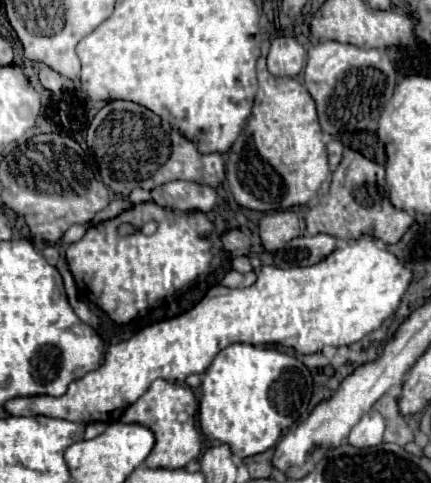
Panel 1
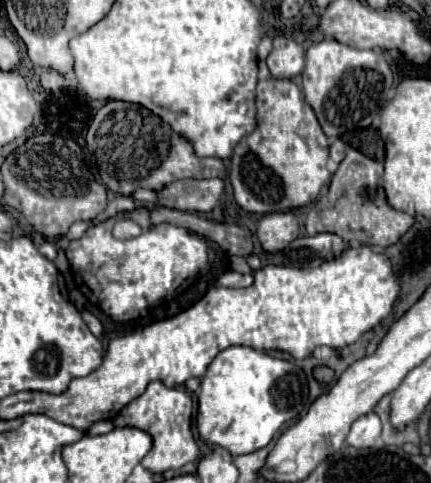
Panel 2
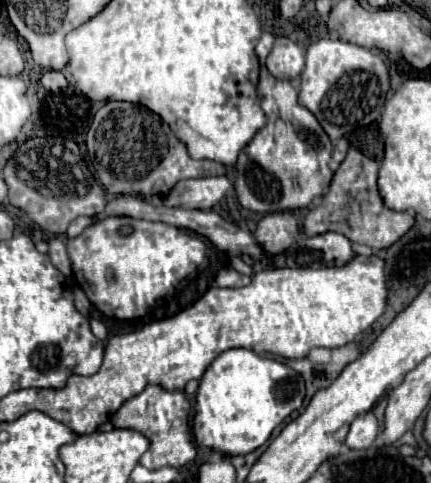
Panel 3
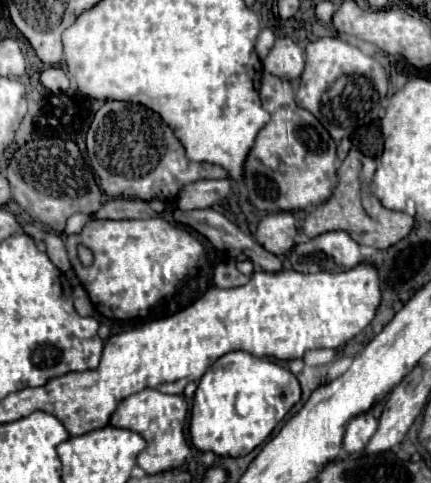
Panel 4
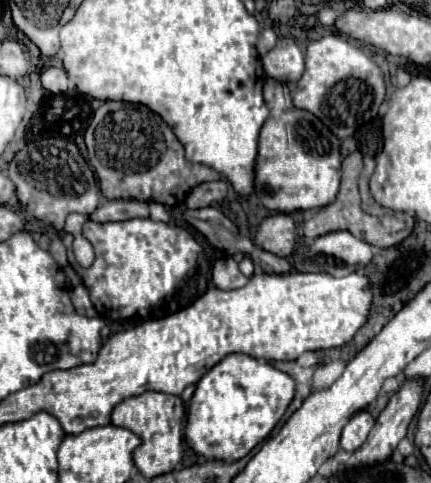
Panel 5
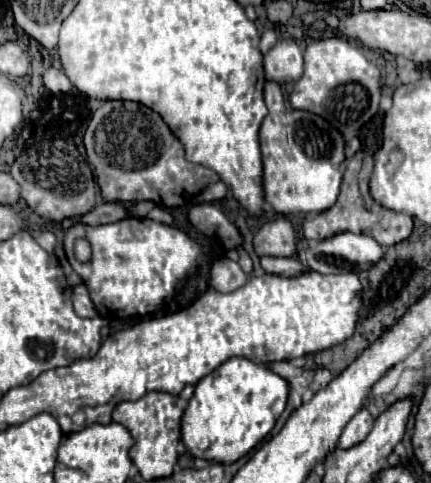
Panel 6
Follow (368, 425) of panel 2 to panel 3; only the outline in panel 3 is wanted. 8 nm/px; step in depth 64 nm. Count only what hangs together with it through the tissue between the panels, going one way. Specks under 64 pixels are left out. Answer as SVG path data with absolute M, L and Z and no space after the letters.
M368 412L364 416L358 416L350 424L350 432L346 436L346 446L356 448L356 450L370 448L378 434L380 434L380 424L378 424L376 416L372 412Z

